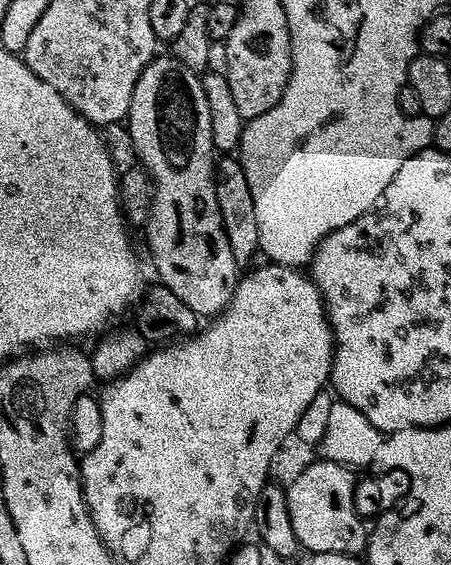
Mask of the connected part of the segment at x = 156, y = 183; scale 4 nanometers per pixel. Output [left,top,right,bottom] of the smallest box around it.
[126,55,238,318]

